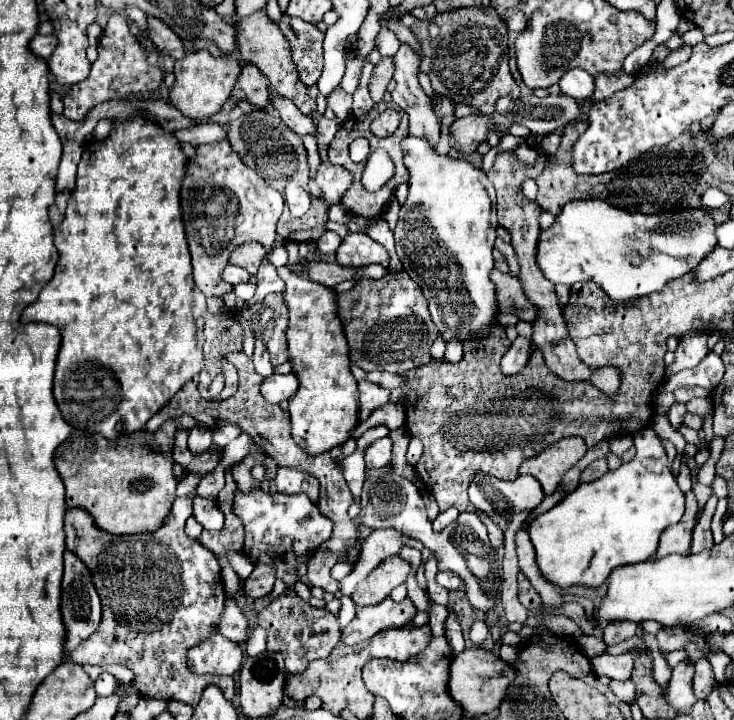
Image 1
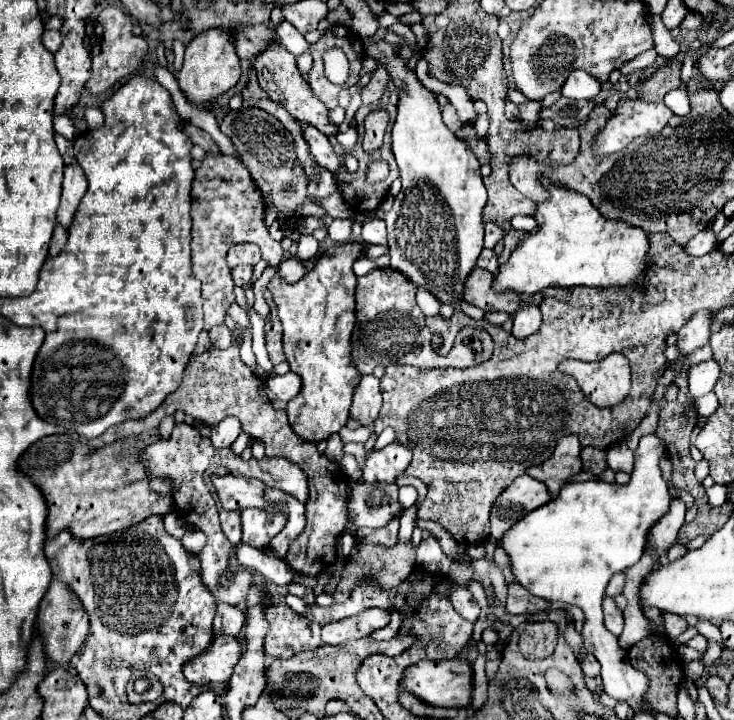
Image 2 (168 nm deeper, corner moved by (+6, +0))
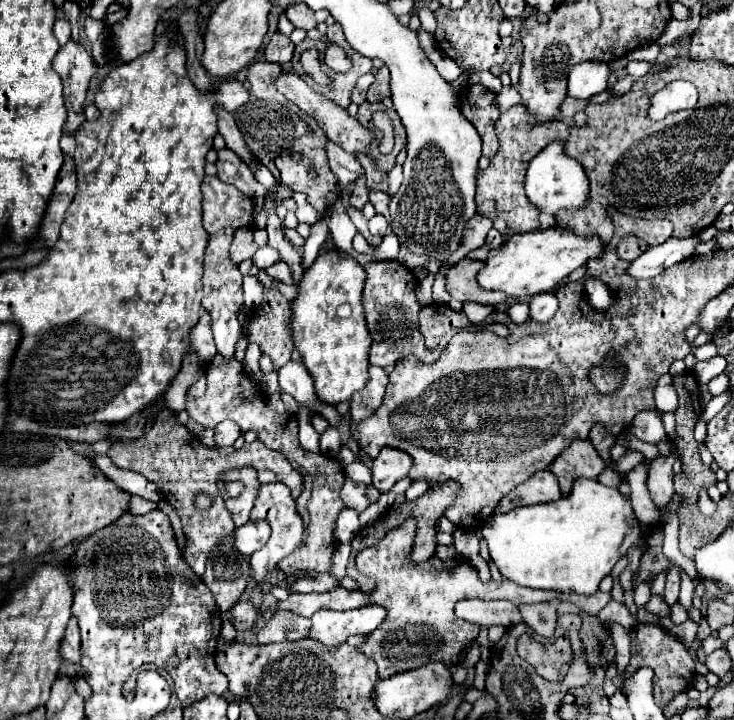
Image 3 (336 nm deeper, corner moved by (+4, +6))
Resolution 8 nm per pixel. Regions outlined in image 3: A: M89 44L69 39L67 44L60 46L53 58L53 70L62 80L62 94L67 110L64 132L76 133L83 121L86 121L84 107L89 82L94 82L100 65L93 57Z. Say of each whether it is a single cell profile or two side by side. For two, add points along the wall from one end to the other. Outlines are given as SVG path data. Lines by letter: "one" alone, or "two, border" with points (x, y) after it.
A: one

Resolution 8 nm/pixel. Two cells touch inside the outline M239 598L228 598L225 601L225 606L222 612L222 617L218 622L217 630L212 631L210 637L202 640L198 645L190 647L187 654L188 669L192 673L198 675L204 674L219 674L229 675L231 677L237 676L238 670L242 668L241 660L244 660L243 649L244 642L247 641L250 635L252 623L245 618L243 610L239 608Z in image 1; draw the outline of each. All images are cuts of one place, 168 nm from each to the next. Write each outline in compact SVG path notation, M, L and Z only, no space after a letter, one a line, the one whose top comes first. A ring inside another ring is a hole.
M239 598L226 599L217 630L232 642L243 646L250 635L252 623L249 624L243 610L239 608L239 601Z
M214 630L206 640L190 647L187 654L188 669L198 675L226 674L235 677L242 668L243 653L245 651L242 645Z

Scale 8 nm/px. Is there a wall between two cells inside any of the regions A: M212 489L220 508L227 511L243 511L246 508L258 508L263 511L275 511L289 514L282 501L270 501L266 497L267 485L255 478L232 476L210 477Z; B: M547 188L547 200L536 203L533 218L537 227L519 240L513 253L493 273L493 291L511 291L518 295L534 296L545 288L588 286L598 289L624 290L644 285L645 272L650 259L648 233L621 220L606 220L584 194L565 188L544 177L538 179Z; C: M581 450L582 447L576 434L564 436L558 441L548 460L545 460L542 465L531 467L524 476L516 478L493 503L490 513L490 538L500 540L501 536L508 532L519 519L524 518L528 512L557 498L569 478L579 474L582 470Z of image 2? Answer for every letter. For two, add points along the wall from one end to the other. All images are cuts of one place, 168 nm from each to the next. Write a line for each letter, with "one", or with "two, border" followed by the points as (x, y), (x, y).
A: one
B: one
C: two, border (527, 474), (539, 479), (548, 489), (549, 495), (552, 498)

